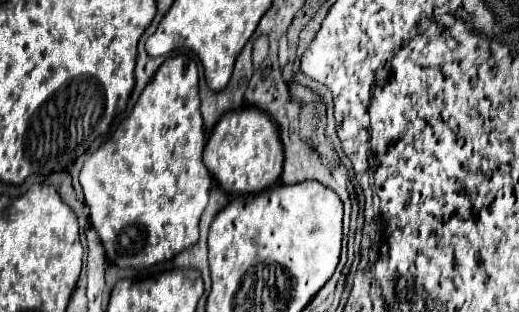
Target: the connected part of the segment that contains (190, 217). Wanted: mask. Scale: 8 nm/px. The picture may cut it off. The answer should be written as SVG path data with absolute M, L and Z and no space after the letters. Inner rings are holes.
M175 55L169 57L155 73L155 77L151 79L151 83L143 89L139 101L135 103L131 115L119 123L119 127L115 129L115 133L107 139L107 143L103 143L83 165L79 181L83 187L83 197L85 197L85 205L89 207L89 223L91 227L99 233L101 243L105 247L105 255L109 259L109 263L123 267L123 269L145 269L151 267L159 261L169 261L173 259L177 253L181 253L183 249L191 247L197 243L199 239L199 217L207 205L209 199L209 189L211 189L211 173L207 171L207 167L201 161L201 153L205 147L205 133L203 133L203 119L201 119L201 111L199 111L199 89L197 89L197 65L193 59L185 57L185 55Z

